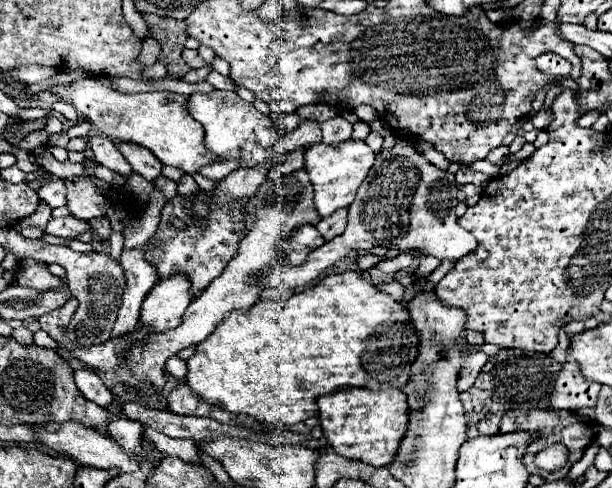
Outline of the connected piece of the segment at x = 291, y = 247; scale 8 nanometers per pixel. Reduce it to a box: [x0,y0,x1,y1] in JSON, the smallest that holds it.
[279,225,325,266]

